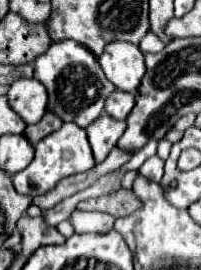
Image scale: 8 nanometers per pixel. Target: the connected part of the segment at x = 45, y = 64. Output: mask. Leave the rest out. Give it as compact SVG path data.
M74 40L54 42L42 56L34 60L34 78L44 84L48 92L48 110L54 112L62 122L74 122L88 128L102 112L108 94L116 90L108 82L98 58Z

